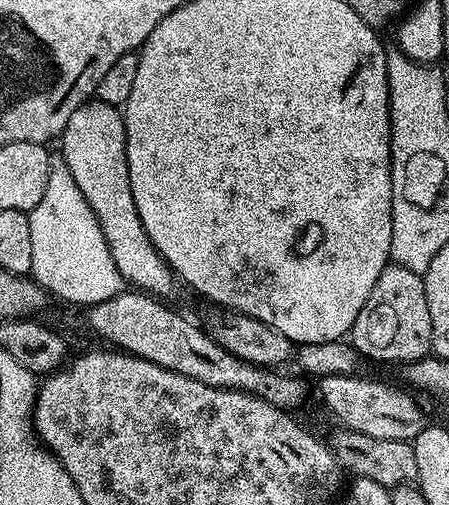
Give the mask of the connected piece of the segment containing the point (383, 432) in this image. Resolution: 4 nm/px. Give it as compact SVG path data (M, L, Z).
M328 375L317 378L318 393L326 409L339 421L342 429L351 429L360 435L372 435L372 439L396 439L413 442L416 435L426 428L427 418L422 418L422 409L409 397L378 381L368 381L363 375Z

